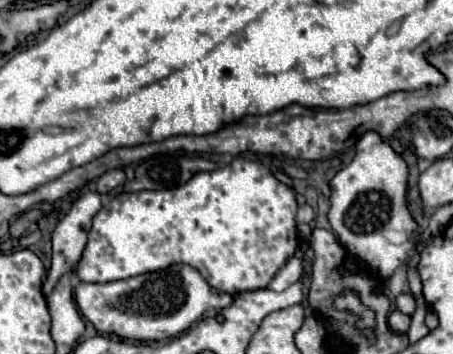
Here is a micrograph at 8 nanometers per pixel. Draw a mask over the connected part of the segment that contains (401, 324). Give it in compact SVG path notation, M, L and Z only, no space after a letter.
M393 311L389 315L389 327L397 333L407 333L409 329L409 323L411 323L411 317L409 315L403 315L401 311Z

